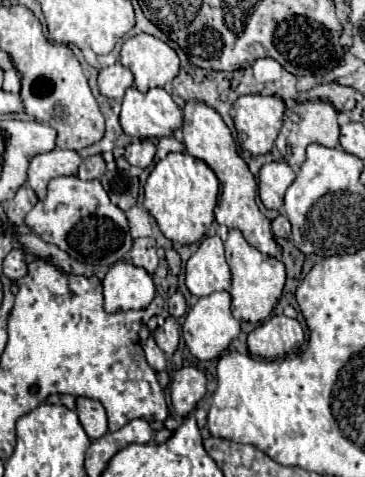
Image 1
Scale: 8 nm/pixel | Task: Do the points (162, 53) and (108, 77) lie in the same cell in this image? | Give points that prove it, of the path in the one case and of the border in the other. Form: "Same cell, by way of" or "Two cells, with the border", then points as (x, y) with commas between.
Two cells, with the border (121, 61), (123, 63), (123, 66), (129, 68), (129, 70), (131, 70), (131, 72), (133, 73), (134, 85)

